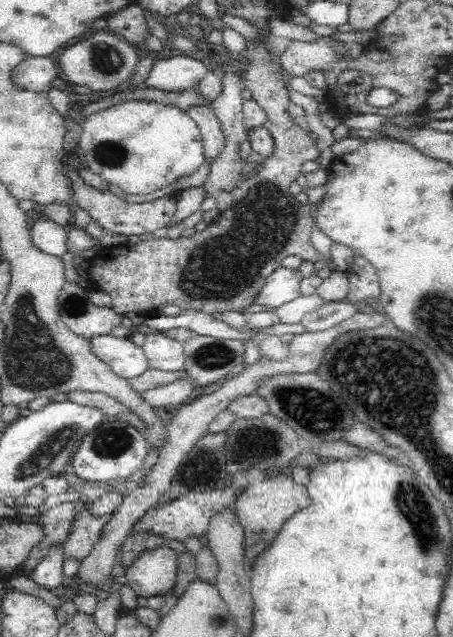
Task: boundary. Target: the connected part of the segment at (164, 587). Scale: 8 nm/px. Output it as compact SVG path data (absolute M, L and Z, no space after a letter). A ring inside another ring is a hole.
M166 545L140 552L140 556L124 570L124 576L137 597L146 599L171 594L176 574L176 553Z

